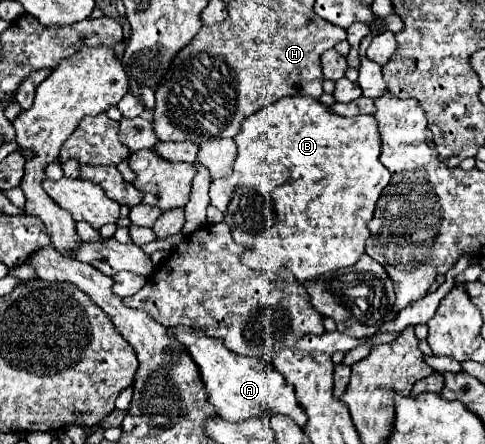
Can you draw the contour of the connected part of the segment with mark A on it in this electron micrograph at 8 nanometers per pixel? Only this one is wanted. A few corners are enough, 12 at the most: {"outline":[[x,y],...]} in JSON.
{"outline":[[168,329],[198,363],[208,401],[236,423],[308,417],[270,361],[200,331]]}

